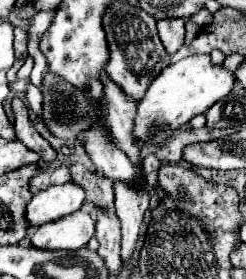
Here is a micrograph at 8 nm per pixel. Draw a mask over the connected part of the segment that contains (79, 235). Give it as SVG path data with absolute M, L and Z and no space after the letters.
M79 210L33 230L31 246L41 250L79 250L95 236L93 218Z

